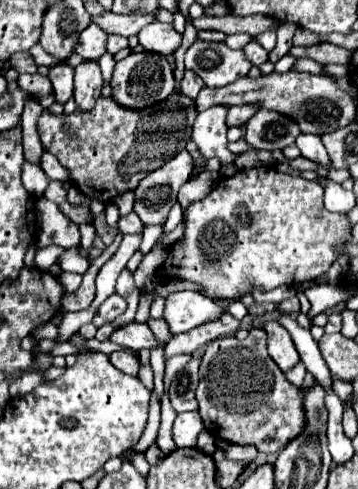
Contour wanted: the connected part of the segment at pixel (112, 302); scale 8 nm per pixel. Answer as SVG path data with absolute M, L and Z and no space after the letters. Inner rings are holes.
M114 293L114 295L110 295L110 297L100 305L98 313L100 313L100 317L104 317L106 321L114 321L116 317L120 317L120 315L126 311L126 307L128 307L126 299L120 297L118 293Z

